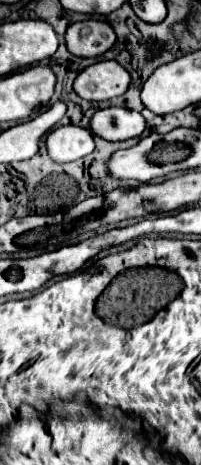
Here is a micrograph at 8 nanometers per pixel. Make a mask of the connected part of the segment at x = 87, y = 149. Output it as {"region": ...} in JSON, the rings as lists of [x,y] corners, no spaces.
{"region":[[[64,125],[54,129],[48,139],[48,153],[58,163],[70,163],[82,159],[94,151],[94,135],[86,127]]]}

